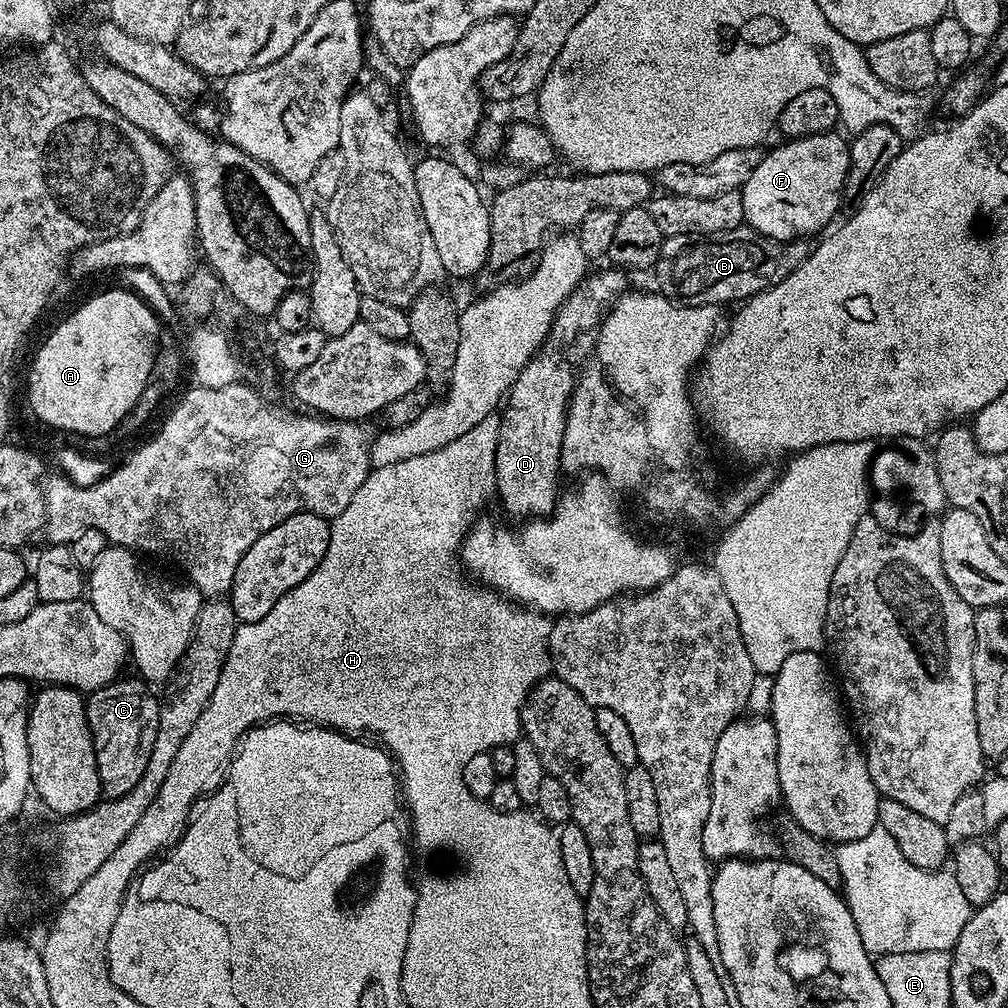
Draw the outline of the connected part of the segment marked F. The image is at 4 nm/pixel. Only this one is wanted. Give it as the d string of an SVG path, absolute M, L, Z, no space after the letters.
M835 131L800 140L780 142L772 153L761 155L754 174L744 183L744 219L753 224L759 235L769 240L791 242L811 237L811 232L824 228L832 215L842 208L844 179L848 173L849 141Z

